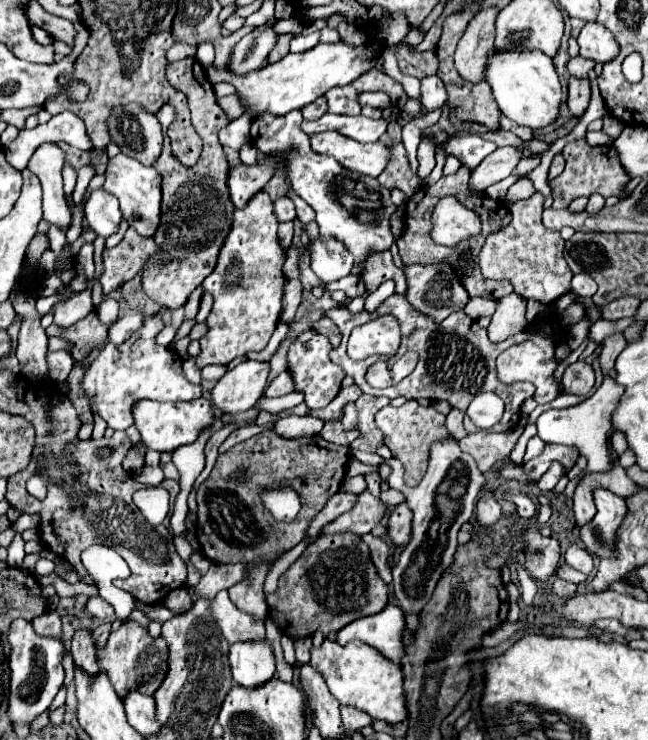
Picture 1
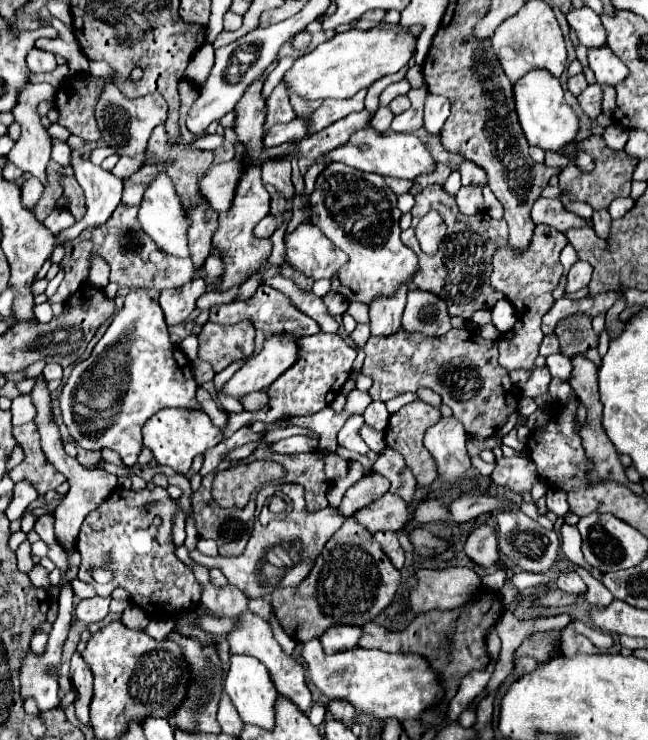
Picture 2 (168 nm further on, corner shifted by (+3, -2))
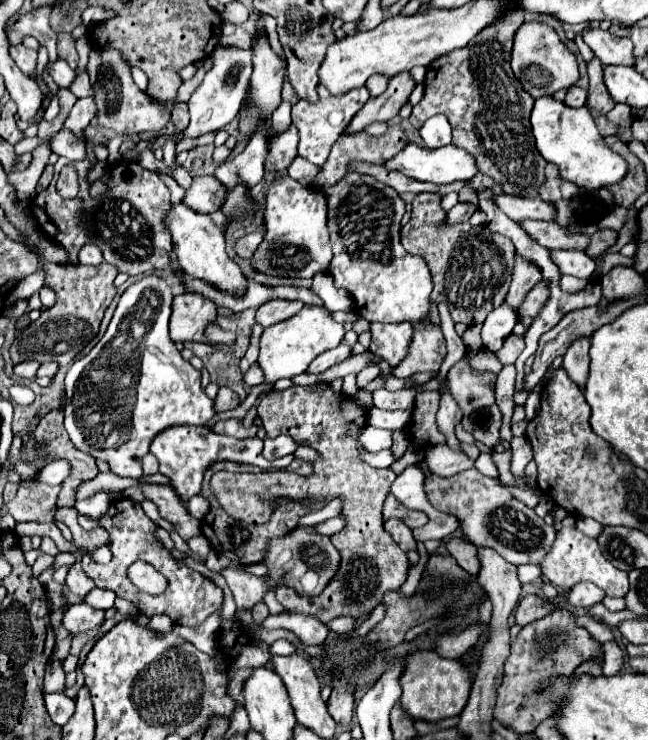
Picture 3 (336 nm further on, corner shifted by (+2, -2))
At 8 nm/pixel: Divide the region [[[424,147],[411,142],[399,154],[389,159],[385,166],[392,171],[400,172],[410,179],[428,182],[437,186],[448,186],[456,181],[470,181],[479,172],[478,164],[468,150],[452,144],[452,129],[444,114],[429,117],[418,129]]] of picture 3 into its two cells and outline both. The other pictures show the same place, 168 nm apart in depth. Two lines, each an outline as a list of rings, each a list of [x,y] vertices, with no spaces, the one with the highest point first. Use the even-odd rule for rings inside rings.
[[[444,114],[429,117],[418,129],[420,137],[427,149],[438,149],[452,144],[452,129]]]
[[[411,142],[399,154],[389,159],[385,166],[387,169],[410,177],[410,179],[437,186],[448,186],[456,181],[470,181],[479,172],[474,156],[469,155],[468,150],[453,144],[433,150],[427,149],[426,146],[419,147],[417,143]]]

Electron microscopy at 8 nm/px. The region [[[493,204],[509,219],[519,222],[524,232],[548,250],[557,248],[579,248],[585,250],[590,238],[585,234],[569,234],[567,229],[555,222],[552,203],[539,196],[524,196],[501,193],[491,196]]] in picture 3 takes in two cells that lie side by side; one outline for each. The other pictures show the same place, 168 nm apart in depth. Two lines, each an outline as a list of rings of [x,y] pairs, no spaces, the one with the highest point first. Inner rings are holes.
[[[501,193],[491,196],[493,204],[499,211],[508,215],[509,219],[520,222],[524,219],[555,221],[555,210],[552,203],[545,202],[539,196],[525,198],[524,196]]]
[[[524,219],[519,222],[524,232],[548,250],[557,248],[579,248],[585,250],[590,238],[585,234],[569,234],[567,229],[555,221]]]

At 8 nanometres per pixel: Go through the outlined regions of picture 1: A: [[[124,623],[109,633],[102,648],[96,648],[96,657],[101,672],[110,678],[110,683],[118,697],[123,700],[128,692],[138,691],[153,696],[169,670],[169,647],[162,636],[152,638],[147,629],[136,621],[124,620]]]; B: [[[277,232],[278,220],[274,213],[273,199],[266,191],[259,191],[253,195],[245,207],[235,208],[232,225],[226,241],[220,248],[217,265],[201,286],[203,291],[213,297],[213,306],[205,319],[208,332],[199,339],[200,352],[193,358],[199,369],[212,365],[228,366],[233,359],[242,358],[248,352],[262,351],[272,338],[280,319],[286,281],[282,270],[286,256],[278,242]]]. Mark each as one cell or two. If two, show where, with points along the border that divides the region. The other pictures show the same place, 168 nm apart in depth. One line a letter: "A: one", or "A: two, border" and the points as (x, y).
A: one
B: one

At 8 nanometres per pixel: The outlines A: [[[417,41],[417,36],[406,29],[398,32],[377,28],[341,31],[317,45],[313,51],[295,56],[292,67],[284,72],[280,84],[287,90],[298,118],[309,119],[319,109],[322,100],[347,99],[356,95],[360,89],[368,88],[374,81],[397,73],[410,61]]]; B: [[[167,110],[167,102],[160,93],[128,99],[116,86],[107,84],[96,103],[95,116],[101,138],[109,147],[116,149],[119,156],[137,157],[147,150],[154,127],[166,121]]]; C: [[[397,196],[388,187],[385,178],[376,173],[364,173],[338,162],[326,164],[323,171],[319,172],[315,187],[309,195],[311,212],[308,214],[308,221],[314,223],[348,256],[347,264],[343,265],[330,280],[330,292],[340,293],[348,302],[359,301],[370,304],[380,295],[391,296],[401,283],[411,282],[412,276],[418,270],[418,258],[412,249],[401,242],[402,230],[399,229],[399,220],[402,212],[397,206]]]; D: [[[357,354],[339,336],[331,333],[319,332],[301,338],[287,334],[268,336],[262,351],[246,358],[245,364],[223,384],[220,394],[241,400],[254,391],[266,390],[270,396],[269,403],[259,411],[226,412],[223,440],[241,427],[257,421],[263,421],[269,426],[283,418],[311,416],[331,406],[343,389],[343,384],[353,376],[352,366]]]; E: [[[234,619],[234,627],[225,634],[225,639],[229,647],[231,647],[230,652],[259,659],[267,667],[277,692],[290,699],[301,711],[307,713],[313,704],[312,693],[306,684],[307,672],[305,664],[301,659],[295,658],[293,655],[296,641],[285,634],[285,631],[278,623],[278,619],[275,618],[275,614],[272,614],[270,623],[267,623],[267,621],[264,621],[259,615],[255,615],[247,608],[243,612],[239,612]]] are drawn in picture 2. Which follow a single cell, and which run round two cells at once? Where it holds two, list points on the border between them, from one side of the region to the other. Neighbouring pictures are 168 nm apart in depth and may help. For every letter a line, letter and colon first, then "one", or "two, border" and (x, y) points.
A: two, border (289, 95), (296, 93), (303, 98), (321, 100)
B: one
C: one
D: two, border (298, 338), (297, 358), (266, 390)
E: two, border (270, 623), (272, 635), (281, 649), (287, 654), (292, 655)

